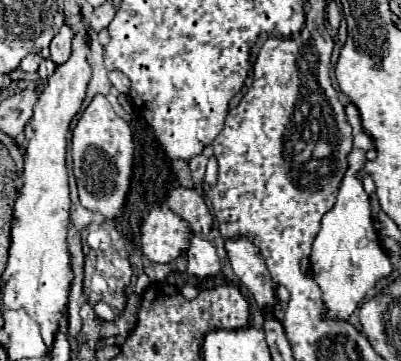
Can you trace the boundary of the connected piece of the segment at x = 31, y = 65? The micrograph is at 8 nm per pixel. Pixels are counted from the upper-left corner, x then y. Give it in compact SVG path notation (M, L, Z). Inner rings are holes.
M40 53L28 54L20 64L20 69L25 72L34 73L37 72L40 64L44 61L44 58Z

